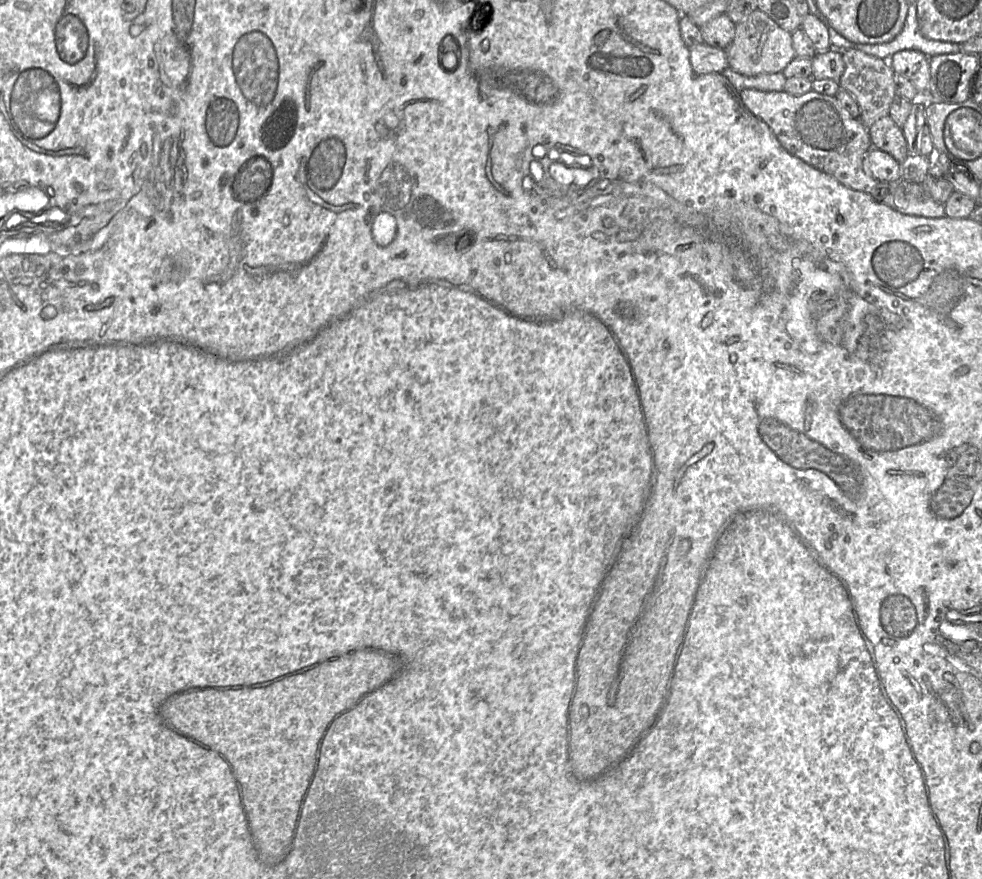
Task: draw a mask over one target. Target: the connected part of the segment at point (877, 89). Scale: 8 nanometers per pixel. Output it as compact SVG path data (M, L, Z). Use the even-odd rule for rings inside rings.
M855 49L841 51L844 72L838 83L841 89L848 91L855 98L861 111L859 120L866 127L870 127L879 118L889 113L891 103L896 95L894 71L888 60L882 60Z

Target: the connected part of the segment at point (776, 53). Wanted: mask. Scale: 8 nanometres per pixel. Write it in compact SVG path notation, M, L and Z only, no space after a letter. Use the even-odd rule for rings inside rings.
M754 10L735 25L734 39L725 49L728 67L745 76L783 72L796 57L791 34L780 28L761 10Z

